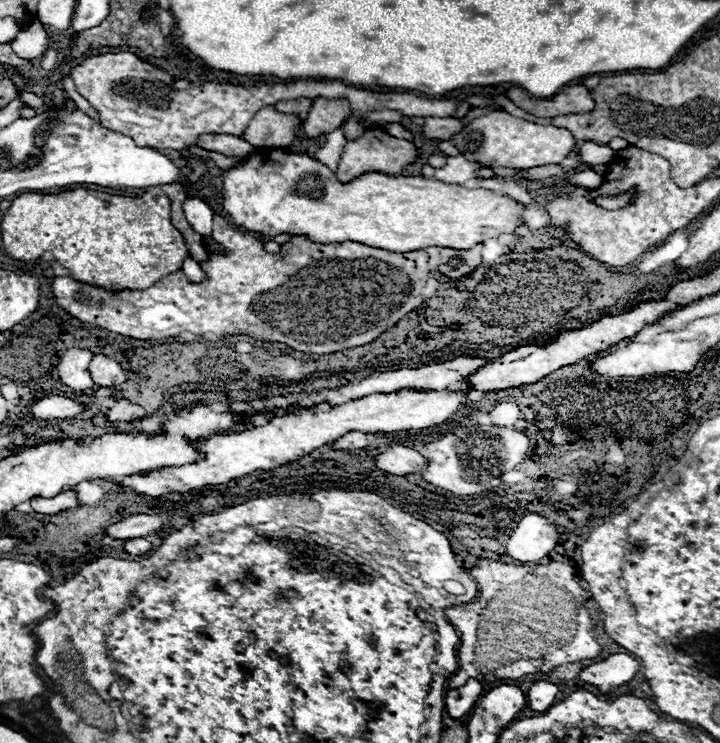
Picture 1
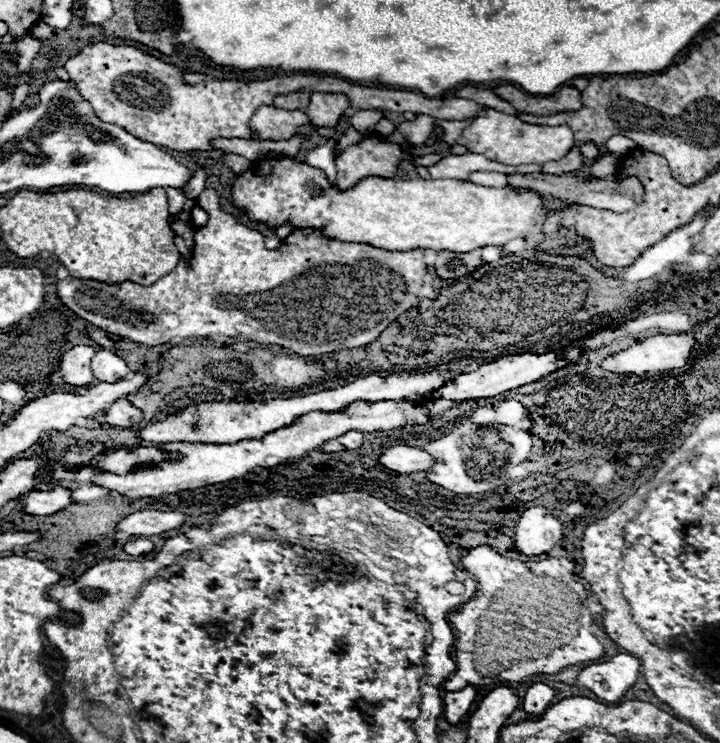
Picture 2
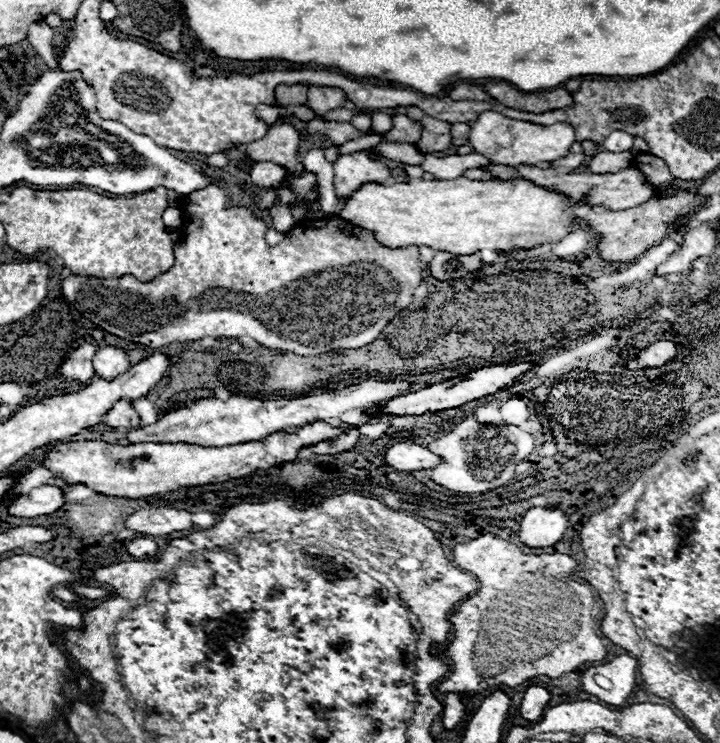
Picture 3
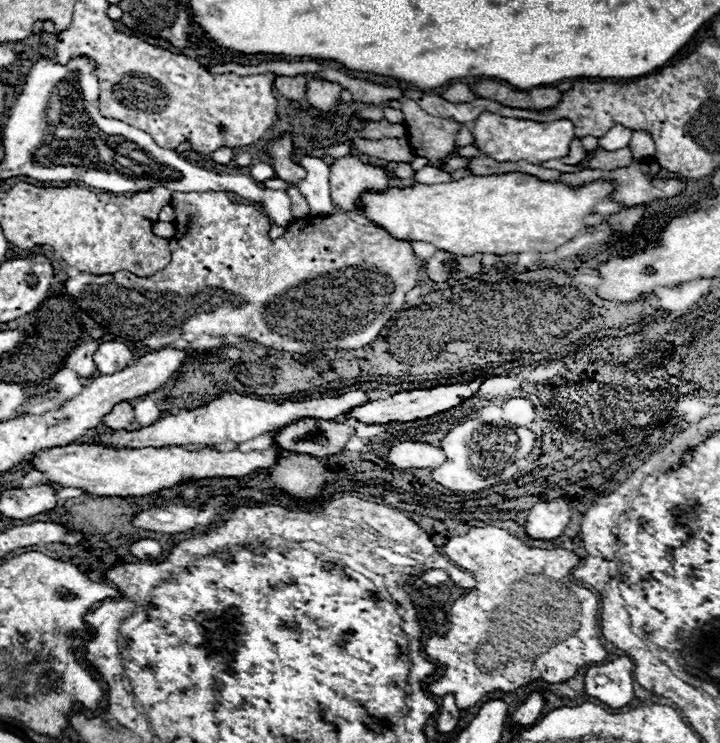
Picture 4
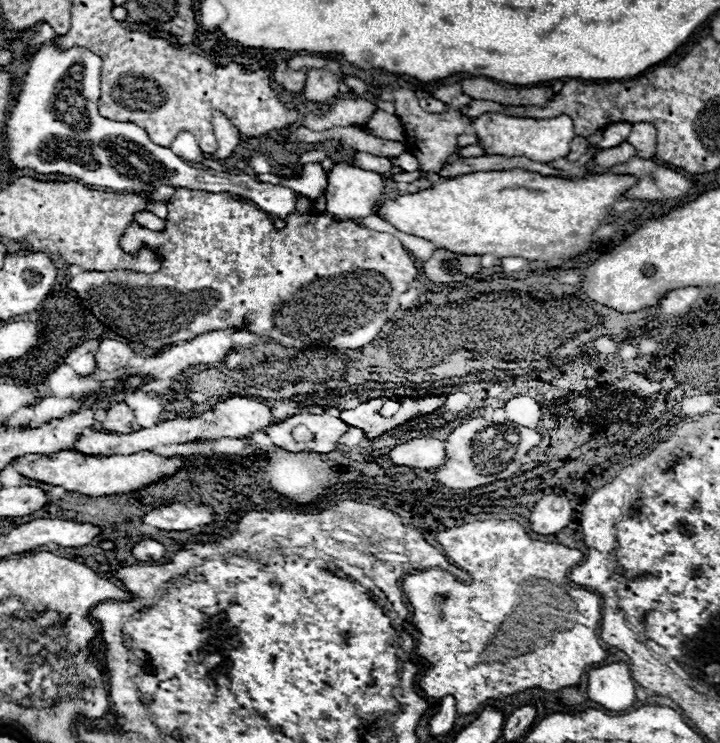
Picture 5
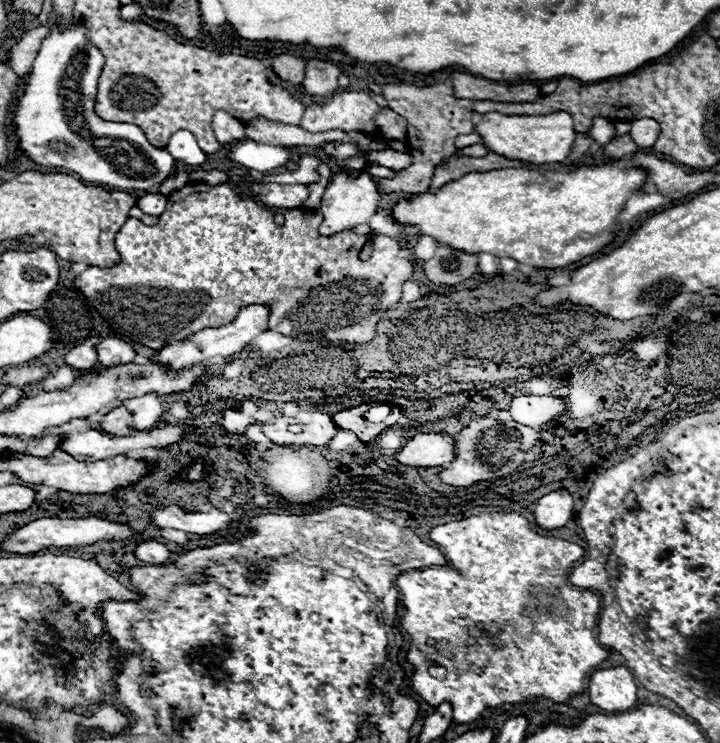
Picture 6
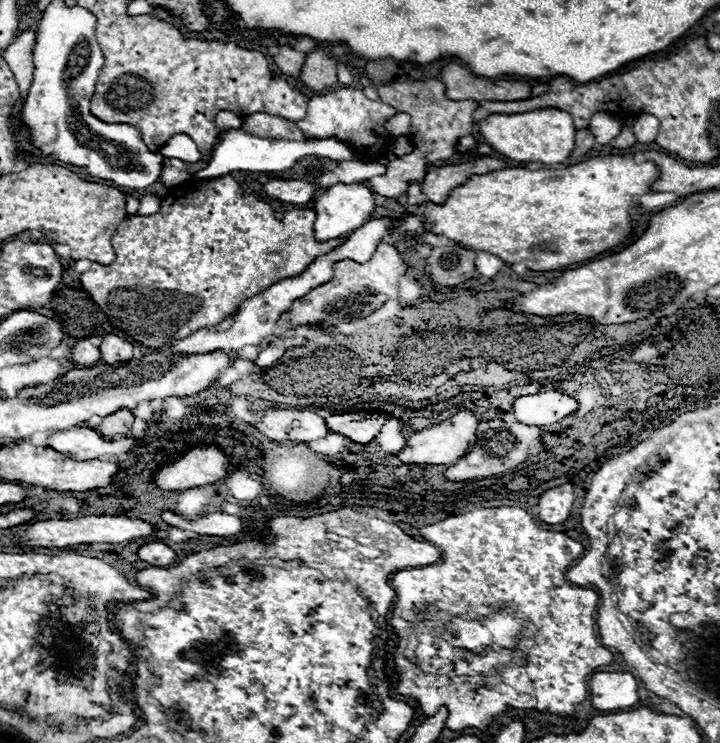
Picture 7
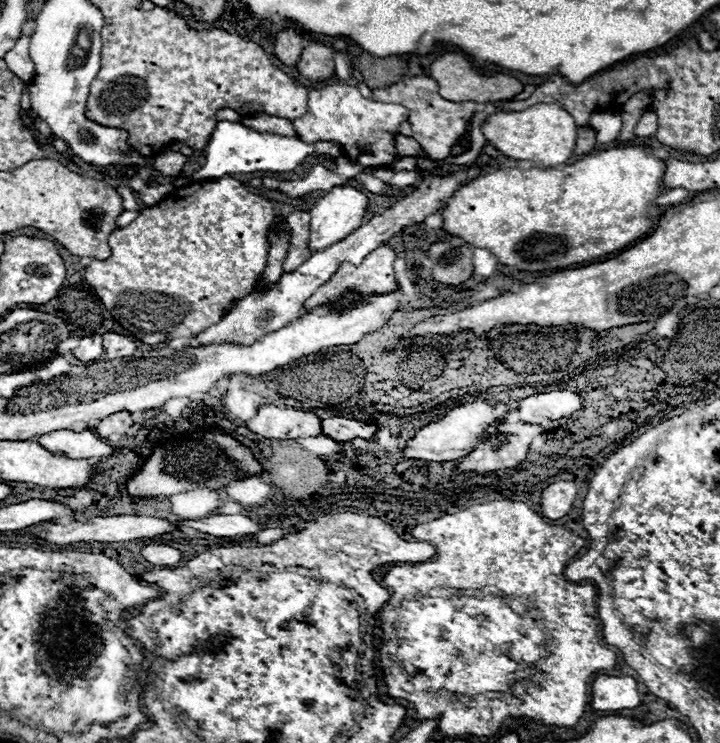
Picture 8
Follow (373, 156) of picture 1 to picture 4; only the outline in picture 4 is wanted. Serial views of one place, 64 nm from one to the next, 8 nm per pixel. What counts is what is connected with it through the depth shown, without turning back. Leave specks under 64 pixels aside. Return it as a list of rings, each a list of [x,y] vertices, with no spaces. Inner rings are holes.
[[[354,156],[334,160],[330,166],[330,196],[336,208],[356,212],[364,192],[382,192],[388,186],[388,174]]]

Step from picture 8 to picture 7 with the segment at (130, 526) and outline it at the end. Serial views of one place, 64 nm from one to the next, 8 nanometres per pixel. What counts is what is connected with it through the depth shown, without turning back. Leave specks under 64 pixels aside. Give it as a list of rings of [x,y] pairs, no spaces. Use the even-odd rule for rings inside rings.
[[[86,516],[86,518],[74,518],[74,520],[38,520],[26,528],[26,534],[20,538],[26,546],[36,548],[66,548],[74,544],[94,544],[94,542],[106,542],[106,544],[120,544],[134,538],[146,538],[156,532],[156,526],[152,526],[146,520],[130,518],[130,516]]]

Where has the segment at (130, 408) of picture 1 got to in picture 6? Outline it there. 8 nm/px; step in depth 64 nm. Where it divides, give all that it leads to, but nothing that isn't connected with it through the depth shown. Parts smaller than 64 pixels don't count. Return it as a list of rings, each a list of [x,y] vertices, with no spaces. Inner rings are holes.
[[[118,406],[110,410],[104,420],[102,420],[102,430],[108,434],[134,434],[134,422],[132,422],[132,412],[126,410],[124,406]]]

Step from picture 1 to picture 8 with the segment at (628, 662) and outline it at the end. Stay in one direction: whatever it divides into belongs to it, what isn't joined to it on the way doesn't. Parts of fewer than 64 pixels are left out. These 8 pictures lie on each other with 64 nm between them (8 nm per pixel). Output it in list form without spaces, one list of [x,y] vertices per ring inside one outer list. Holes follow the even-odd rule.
[[[598,676],[592,684],[592,708],[602,712],[620,712],[640,706],[636,680],[630,676]]]

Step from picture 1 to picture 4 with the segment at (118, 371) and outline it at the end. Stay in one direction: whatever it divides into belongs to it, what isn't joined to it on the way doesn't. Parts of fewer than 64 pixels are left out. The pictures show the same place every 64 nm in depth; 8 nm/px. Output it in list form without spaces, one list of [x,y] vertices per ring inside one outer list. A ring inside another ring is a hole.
[[[100,342],[94,354],[96,370],[100,374],[114,374],[116,370],[124,370],[132,356],[132,350],[120,342]]]

